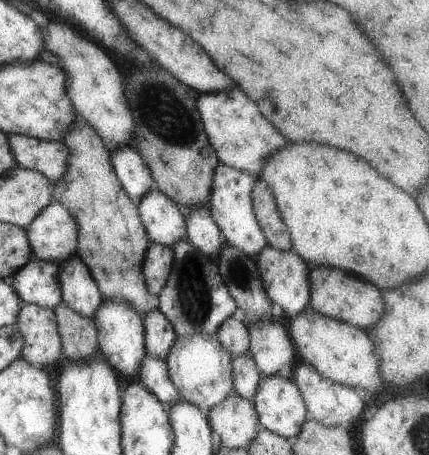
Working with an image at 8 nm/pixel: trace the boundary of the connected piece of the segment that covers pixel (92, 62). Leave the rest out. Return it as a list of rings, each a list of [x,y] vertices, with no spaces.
[[[54,20],[48,26],[44,26],[44,36],[48,40],[44,42],[44,48],[59,58],[58,66],[66,74],[66,94],[75,112],[80,114],[86,120],[86,124],[102,138],[109,152],[134,144],[136,124],[128,100],[124,96],[124,80],[116,64],[100,46],[96,46],[92,40],[84,38],[82,32],[78,34],[78,30],[70,26],[72,24],[66,26]]]

